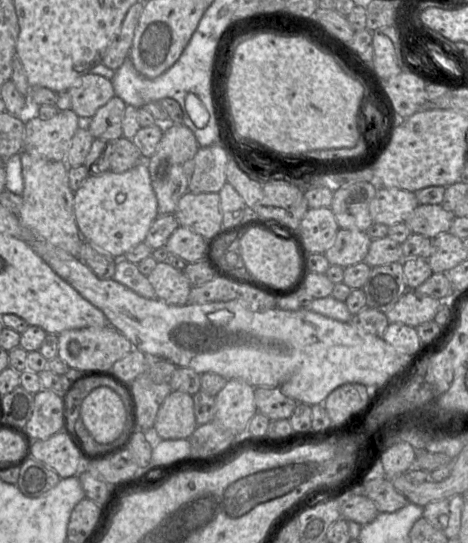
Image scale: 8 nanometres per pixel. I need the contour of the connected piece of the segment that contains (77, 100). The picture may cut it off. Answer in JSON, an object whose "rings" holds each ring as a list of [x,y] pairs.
{"rings":[[[87,73],[69,90],[71,109],[82,121],[90,120],[97,110],[115,96],[113,83],[101,75]]]}

